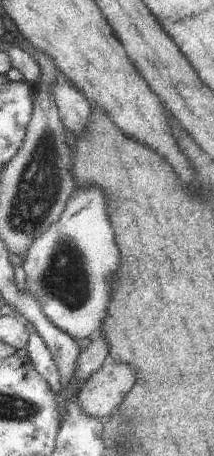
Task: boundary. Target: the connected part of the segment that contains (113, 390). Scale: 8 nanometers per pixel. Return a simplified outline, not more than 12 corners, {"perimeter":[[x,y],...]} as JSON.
{"perimeter":[[113,358],[83,385],[85,414],[116,415],[137,374]]}

